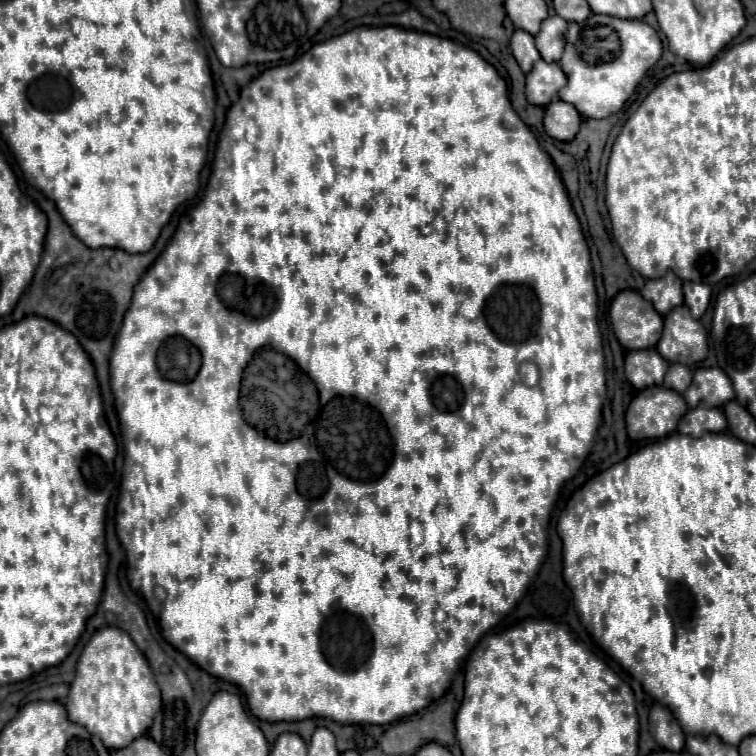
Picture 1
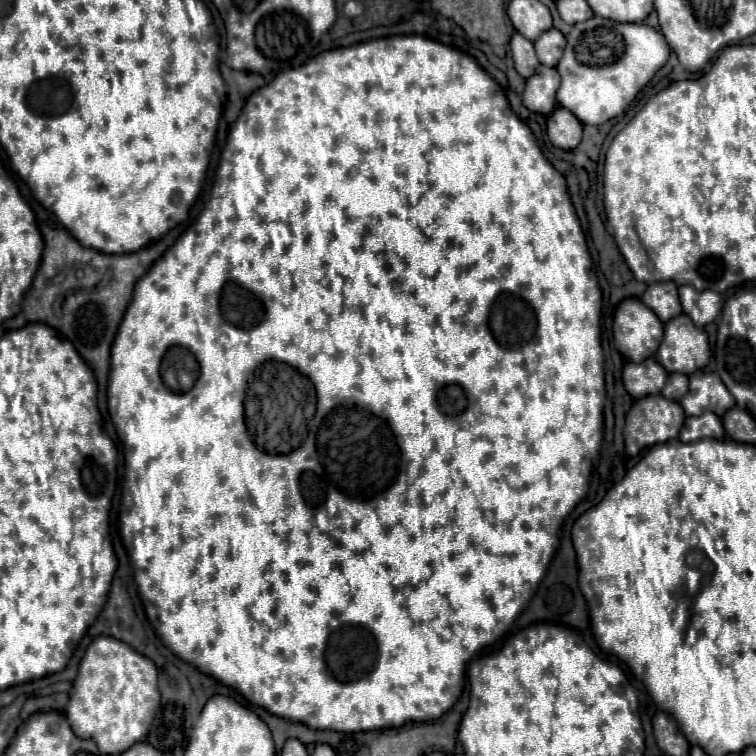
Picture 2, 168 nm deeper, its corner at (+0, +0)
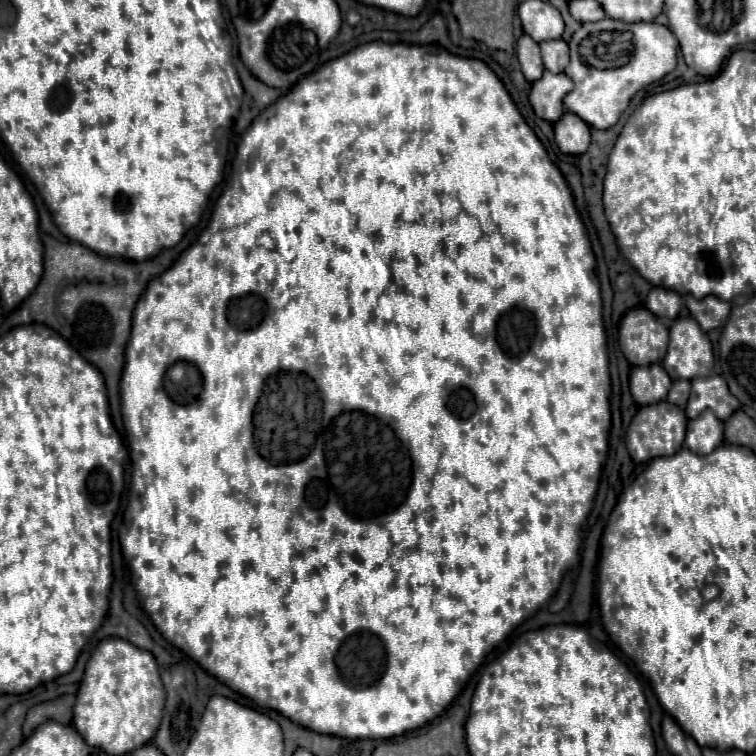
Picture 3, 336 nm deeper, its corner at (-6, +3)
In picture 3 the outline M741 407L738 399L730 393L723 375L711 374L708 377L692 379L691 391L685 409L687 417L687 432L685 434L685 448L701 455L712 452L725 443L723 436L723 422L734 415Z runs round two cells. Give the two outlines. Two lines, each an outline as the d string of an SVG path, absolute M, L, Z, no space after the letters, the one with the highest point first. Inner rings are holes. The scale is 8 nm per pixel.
M723 375L692 379L691 391L685 409L687 419L694 419L705 411L712 411L720 422L725 422L741 407L738 399L730 393Z
M705 411L694 419L687 419L685 448L701 455L712 452L725 443L723 423L712 411Z

